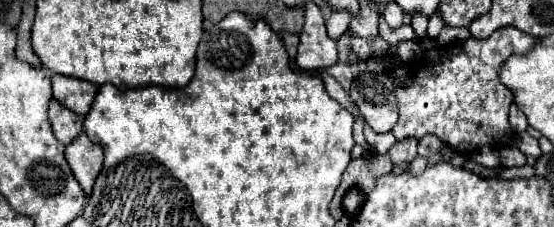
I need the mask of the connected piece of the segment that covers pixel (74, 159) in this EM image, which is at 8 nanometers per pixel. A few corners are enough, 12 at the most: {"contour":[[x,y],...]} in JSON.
{"contour":[[80,133],[66,161],[90,195],[102,169],[102,147]]}

